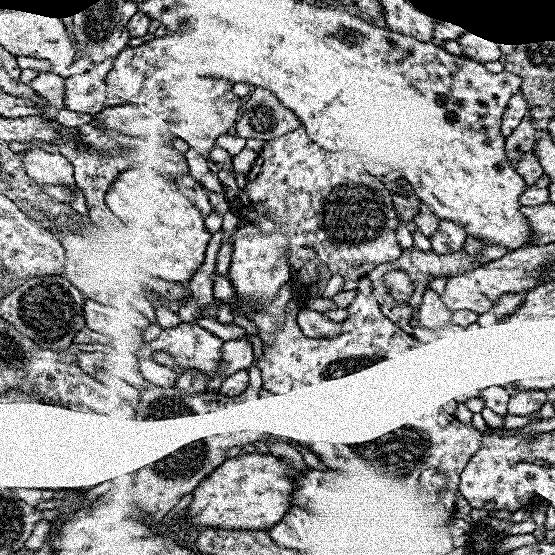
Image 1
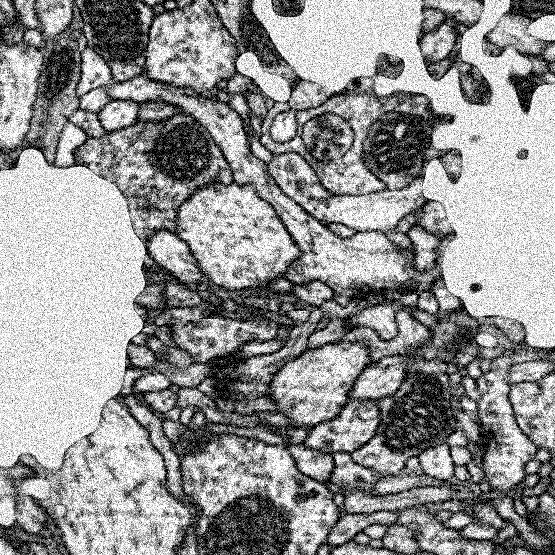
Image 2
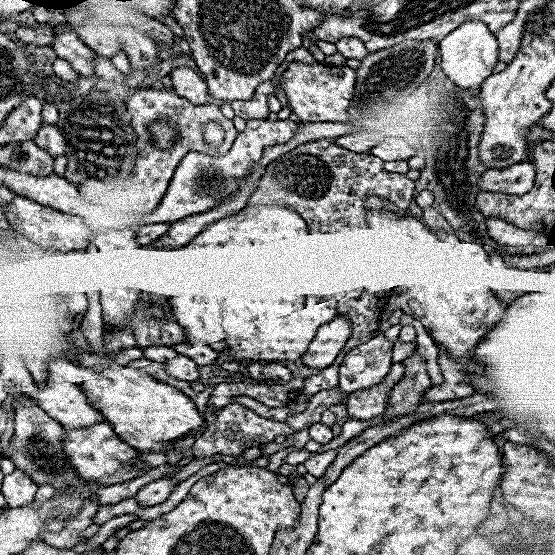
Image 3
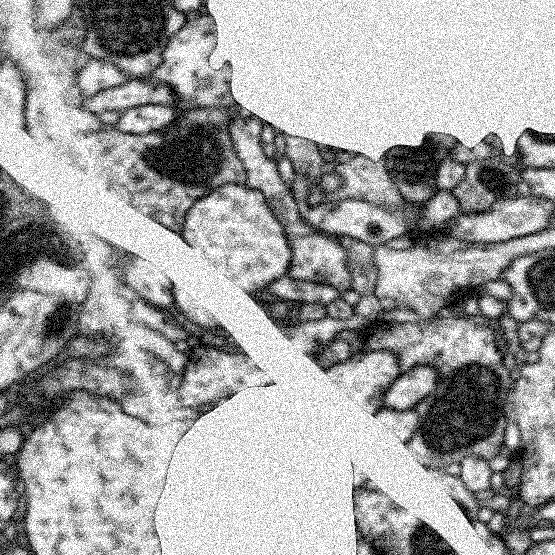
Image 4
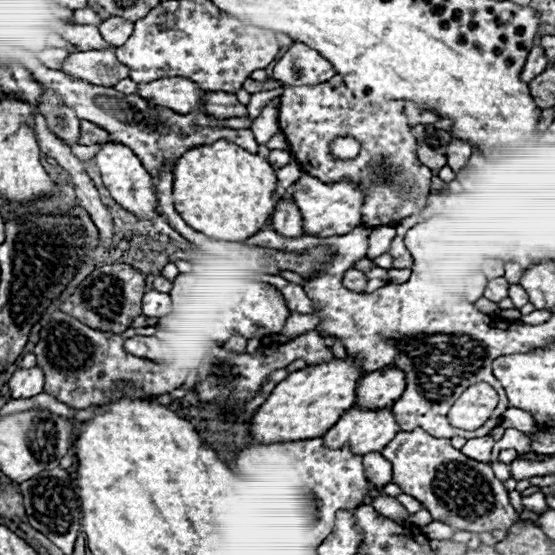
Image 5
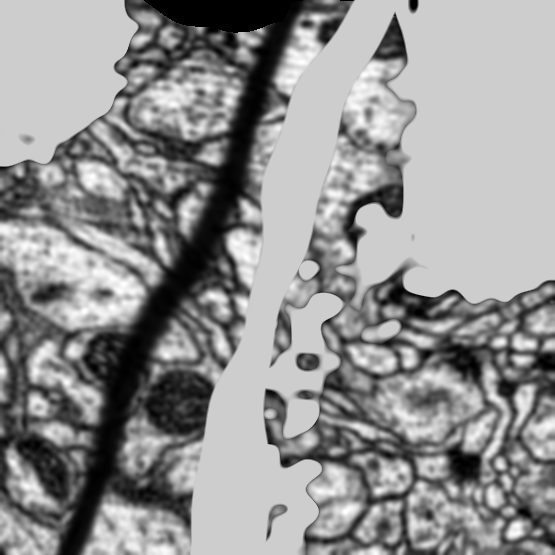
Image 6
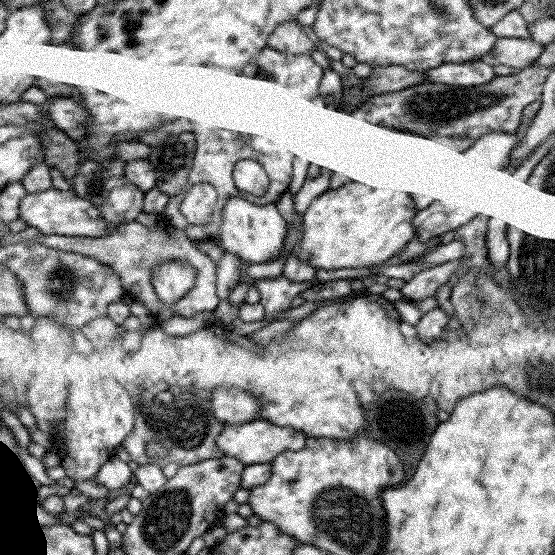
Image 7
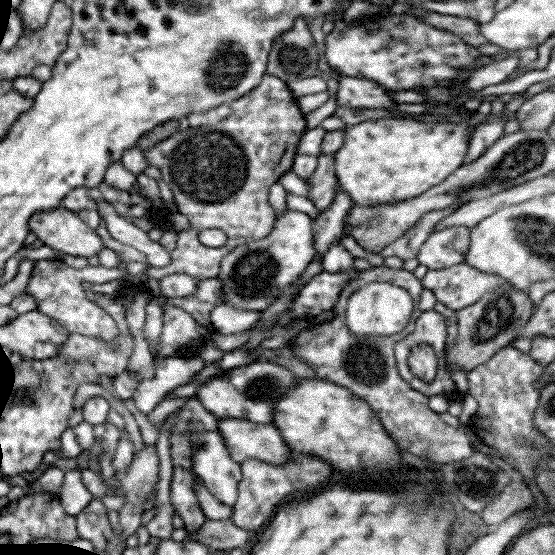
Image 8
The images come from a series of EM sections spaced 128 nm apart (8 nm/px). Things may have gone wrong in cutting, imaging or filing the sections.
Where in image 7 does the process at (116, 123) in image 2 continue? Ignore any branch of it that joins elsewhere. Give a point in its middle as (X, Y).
(458, 74)

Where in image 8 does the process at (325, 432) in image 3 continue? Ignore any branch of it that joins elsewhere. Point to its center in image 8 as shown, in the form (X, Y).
(457, 288)

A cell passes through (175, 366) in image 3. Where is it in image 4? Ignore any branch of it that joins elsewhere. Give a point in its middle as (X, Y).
(338, 310)

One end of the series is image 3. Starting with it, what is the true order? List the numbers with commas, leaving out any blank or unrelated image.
3, 2, 4, 7, 5, 1, 6, 8

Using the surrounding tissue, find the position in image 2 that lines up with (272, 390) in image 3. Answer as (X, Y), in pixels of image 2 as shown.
(215, 329)

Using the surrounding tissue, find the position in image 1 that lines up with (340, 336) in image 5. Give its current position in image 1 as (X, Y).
(287, 380)

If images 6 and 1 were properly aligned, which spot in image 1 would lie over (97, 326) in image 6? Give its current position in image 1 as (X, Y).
(23, 283)

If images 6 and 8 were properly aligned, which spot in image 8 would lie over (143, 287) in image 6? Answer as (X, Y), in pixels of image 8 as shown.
(490, 223)

